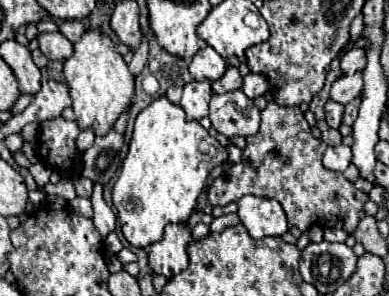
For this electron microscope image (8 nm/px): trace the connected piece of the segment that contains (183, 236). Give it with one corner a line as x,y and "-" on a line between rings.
167,224
163,238
151,244
147,250
153,274
161,274
169,280
185,270
189,264
187,246
191,240
191,232
185,224

